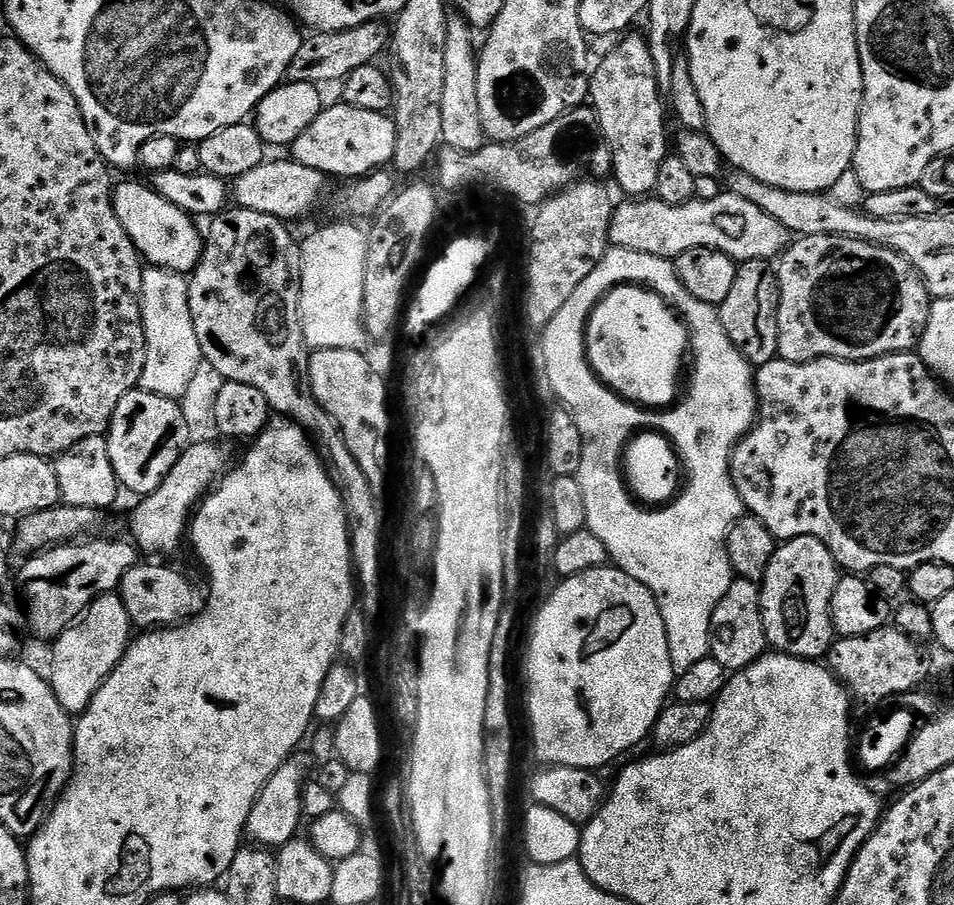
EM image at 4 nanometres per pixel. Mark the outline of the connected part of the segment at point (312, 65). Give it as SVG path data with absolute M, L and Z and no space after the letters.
M372 21L346 31L313 33L312 38L307 37L300 44L298 54L288 67L287 79L321 86L326 86L328 82L344 81L349 73L360 66L373 63L376 56L387 49L390 38L386 28L384 32L384 26L381 21Z

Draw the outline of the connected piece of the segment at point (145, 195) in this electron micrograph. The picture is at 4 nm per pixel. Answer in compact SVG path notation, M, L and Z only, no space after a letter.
M124 180L121 184L119 181L112 194L114 214L118 214L118 222L122 222L137 253L151 267L169 268L171 272L179 273L180 252L203 252L205 237L201 229L200 232L196 229L197 221L193 217L178 206L166 202L166 198L162 198L147 183L144 184L136 180Z

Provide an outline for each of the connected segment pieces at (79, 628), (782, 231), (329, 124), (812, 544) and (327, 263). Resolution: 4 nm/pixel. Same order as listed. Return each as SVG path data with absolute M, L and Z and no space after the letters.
M107 592L106 595L99 596L61 636L56 637L51 645L50 690L69 714L79 714L87 710L92 696L124 657L133 636L134 625L126 614L122 598L116 592Z
M725 191L718 198L709 200L687 200L685 204L667 204L659 198L628 198L625 204L617 203L612 213L612 230L610 244L614 248L638 250L642 254L654 254L663 260L675 261L677 256L686 254L686 250L709 248L726 254L731 260L775 261L790 243L790 234L782 222L770 218L766 210L758 210L754 202L746 202L746 198L738 198L733 192Z
M337 102L336 105L325 107L324 111L298 134L298 138L290 145L290 152L294 159L302 166L310 166L310 170L318 170L325 177L352 176L351 178L363 178L392 164L394 158L394 146L396 145L396 122L391 115L382 112L356 109L352 105Z
M799 536L777 547L760 584L764 632L775 651L800 656L803 660L819 661L827 657L834 639L832 595L837 579L837 562L818 538Z
M356 222L328 224L302 240L300 250L300 321L309 349L363 349L364 279L366 278L367 231Z

